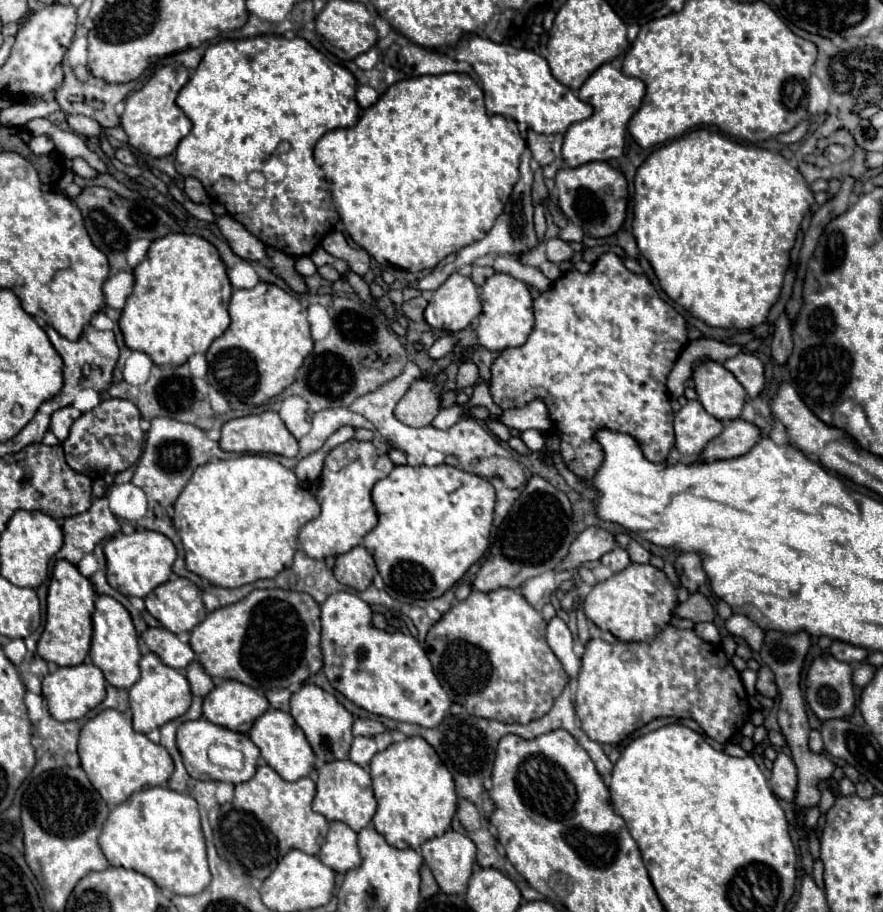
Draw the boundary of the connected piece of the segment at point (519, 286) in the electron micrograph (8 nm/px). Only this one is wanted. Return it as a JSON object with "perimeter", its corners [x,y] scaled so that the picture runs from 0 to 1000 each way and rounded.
{"perimeter":[[[559,299],[546,313],[546,345],[541,354],[541,376],[555,385],[569,385],[573,380],[591,380],[605,356],[602,323],[598,315],[573,299]]]}

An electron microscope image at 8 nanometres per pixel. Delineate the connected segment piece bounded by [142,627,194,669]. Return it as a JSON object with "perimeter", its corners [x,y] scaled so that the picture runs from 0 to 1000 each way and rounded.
{"perimeter":[[[186,688],[168,690],[161,696],[161,703],[172,716],[177,716],[188,729],[195,729],[197,734],[208,734],[220,723],[220,714],[215,712],[215,707],[206,705],[197,694]]]}

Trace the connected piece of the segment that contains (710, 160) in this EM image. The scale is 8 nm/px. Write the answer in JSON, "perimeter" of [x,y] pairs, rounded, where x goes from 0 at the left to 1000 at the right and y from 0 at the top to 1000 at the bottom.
{"perimeter":[[[786,141],[750,161],[745,161],[720,188],[718,194],[718,242],[716,242],[716,255],[720,260],[723,273],[725,277],[736,286],[750,317],[754,319],[754,323],[766,330],[768,334],[772,334],[777,341],[781,341],[788,350],[802,354],[804,359],[818,359],[818,361],[836,361],[836,363],[845,363],[845,361],[854,361],[858,356],[863,356],[870,350],[870,341],[872,337],[881,330],[883,317],[886,317],[886,306],[888,306],[888,297],[892,293],[892,284],[895,284],[895,273],[899,269],[901,255],[906,251],[906,242],[908,238],[915,234],[915,229],[922,223],[922,214],[917,209],[917,205],[913,203],[911,194],[906,192],[904,185],[895,183],[892,177],[883,170],[883,168],[874,168],[870,163],[861,163],[861,161],[852,161],[852,159],[840,159],[834,157],[829,152],[824,152],[822,148],[813,146],[813,144],[802,144],[802,141]]]}

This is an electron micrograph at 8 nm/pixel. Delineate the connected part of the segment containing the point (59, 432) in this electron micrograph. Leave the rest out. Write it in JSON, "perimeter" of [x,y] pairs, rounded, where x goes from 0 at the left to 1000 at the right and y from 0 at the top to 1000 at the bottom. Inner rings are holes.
{"perimeter":[[[82,444],[79,446],[70,446],[66,448],[63,453],[59,453],[59,462],[57,462],[57,473],[66,479],[66,484],[72,484],[79,475],[79,468],[82,464],[86,462],[86,457],[91,455],[88,448],[84,448]]]}

